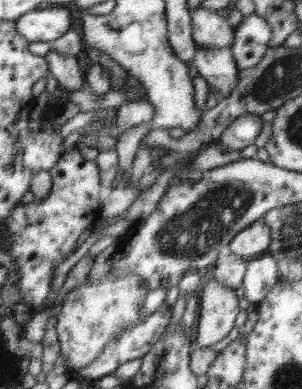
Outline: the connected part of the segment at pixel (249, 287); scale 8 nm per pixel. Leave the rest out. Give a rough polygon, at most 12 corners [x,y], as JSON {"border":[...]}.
{"border":[[271,255],[248,261],[242,287],[250,303],[263,300],[281,275]]}

